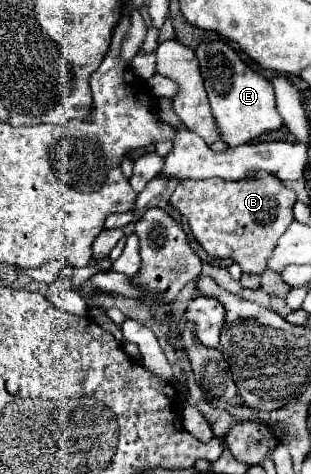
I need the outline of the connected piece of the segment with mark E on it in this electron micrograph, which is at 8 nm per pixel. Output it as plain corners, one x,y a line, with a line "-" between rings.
203,42
195,50
195,54
201,64
201,74
217,130
227,146
251,142
263,132
279,130
283,126
283,120
275,106
275,90
271,90
271,82
253,72
235,50
231,50
223,42

